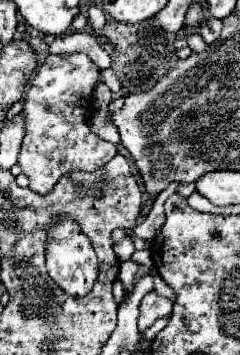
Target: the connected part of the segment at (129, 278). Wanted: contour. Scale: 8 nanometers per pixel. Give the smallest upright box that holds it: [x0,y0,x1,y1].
[120,260,140,292]

